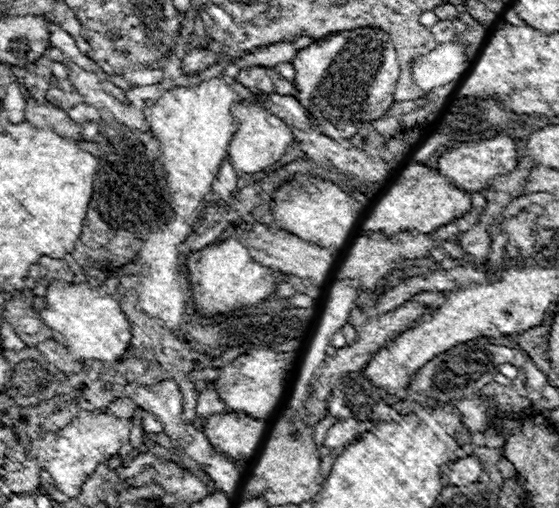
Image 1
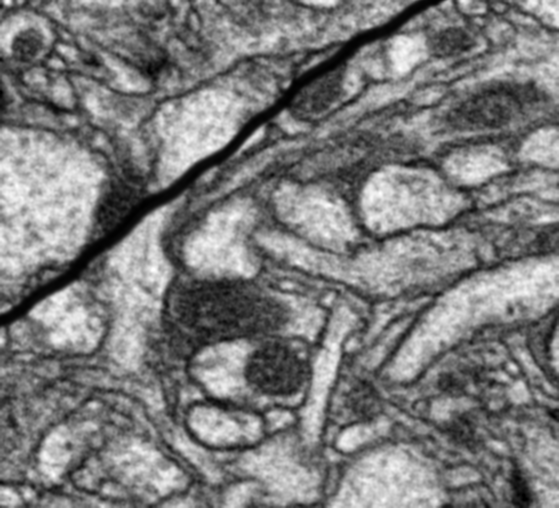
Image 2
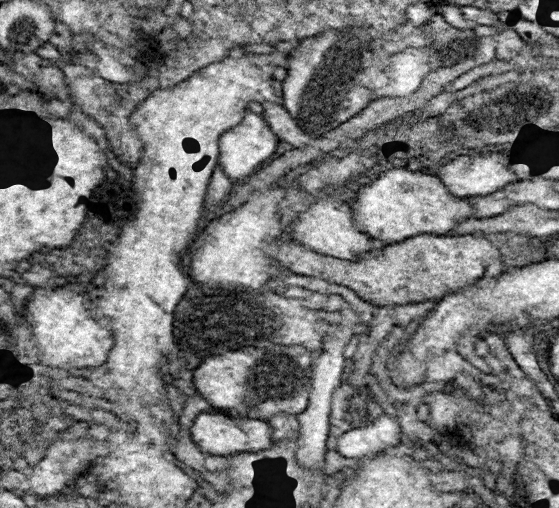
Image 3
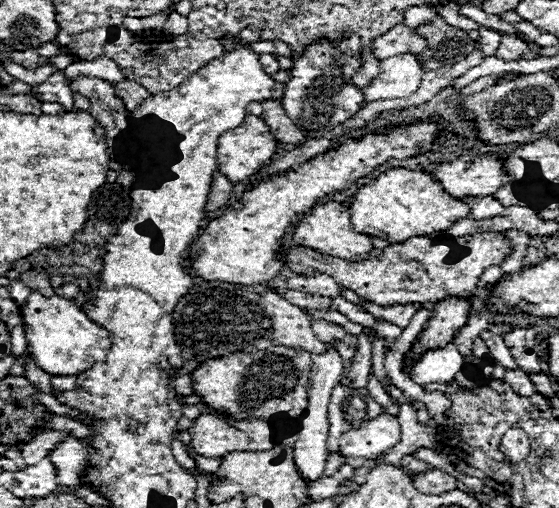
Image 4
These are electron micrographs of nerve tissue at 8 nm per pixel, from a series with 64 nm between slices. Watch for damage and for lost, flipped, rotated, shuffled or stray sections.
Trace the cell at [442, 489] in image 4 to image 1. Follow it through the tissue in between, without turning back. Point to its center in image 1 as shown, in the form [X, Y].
[465, 472]

